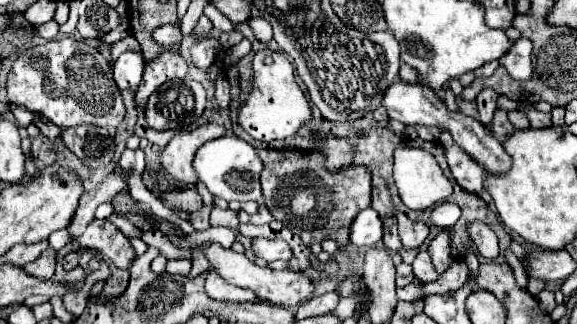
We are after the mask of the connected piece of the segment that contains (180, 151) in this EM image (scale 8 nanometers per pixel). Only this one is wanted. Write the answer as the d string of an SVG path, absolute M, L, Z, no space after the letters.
M206 122L200 128L192 130L192 132L180 132L176 134L170 144L162 150L160 162L164 166L164 170L176 178L178 182L184 184L196 184L198 182L198 174L192 168L192 160L196 150L214 138L224 136L226 130L224 126L220 126L218 122Z

